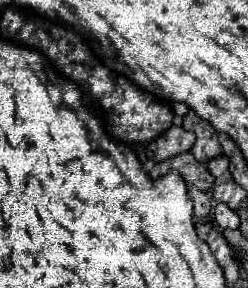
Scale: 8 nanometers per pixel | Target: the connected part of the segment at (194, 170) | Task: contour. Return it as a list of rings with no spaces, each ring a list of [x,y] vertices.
[[[189,151],[183,155],[177,155],[175,159],[167,159],[163,163],[157,163],[151,169],[149,177],[159,179],[159,177],[167,175],[169,171],[179,171],[181,177],[185,179],[185,183],[195,185],[199,191],[209,191],[213,187],[213,175],[205,169],[205,165],[195,161],[195,157]]]

